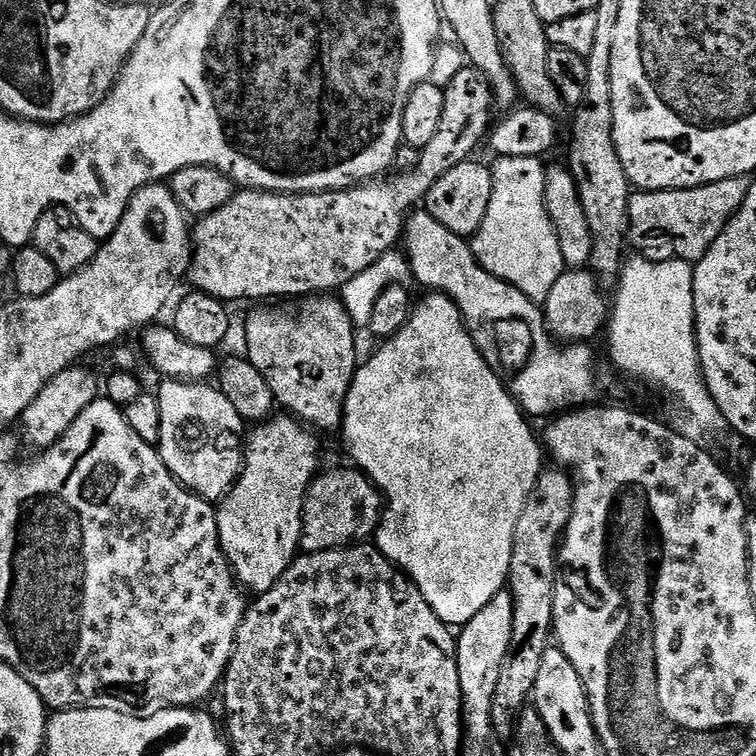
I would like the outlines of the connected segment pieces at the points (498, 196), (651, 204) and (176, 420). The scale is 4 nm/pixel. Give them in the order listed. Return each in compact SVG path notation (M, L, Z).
M496 156L493 161L490 164L490 206L486 206L486 218L482 218L482 226L478 226L470 237L472 252L477 262L494 274L494 278L512 284L534 301L543 302L548 299L550 290L554 290L554 282L558 282L558 278L566 271L562 246L544 205L545 161L538 156Z
M751 175L726 178L697 188L653 188L636 190L628 198L627 243L637 248L643 259L654 262L687 260L695 262L710 250L714 238L742 206L754 180Z
M187 380L159 381L160 409L162 410L162 430L158 451L162 462L170 470L172 477L184 485L195 496L201 496L209 502L219 502L231 492L236 481L240 479L240 470L244 466L244 450L246 447L246 422L234 410L230 398L222 394L219 387L208 382L189 382Z

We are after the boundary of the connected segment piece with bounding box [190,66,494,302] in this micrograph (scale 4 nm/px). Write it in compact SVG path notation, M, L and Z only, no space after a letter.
M465 66L444 89L442 122L430 146L422 149L420 165L396 174L400 176L392 184L365 182L341 192L237 191L226 206L199 217L200 225L195 225L191 287L225 302L268 302L271 296L307 298L343 289L382 254L397 247L410 213L427 197L437 178L473 155L480 139L489 135L492 108L488 79L476 68Z

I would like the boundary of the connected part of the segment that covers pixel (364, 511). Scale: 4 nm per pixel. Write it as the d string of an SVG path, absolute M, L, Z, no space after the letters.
M355 467L321 471L304 495L304 525L300 527L300 548L304 552L325 552L364 542L380 527L382 496L375 484Z

